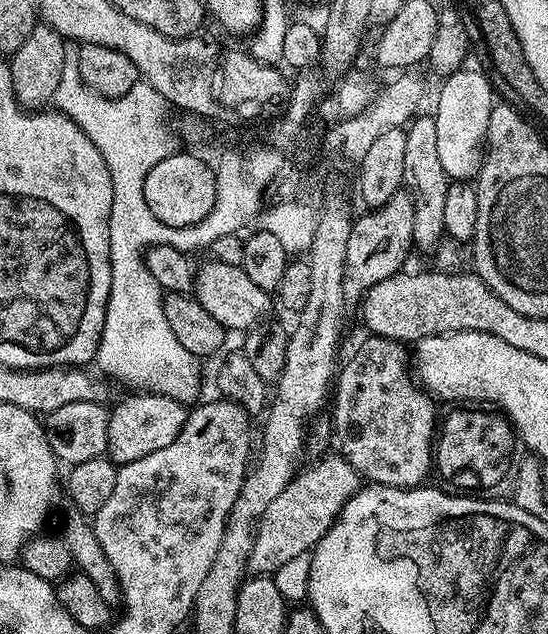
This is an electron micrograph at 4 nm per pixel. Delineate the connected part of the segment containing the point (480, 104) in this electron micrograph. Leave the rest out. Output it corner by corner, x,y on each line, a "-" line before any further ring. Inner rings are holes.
462,67
458,73
453,73
440,82
441,90
437,93
437,110
432,114
435,119
435,136
439,147
439,160
443,163
443,171
453,181
469,181
481,172
481,162
487,135
487,123
491,119
491,111
495,104
493,85
477,69

